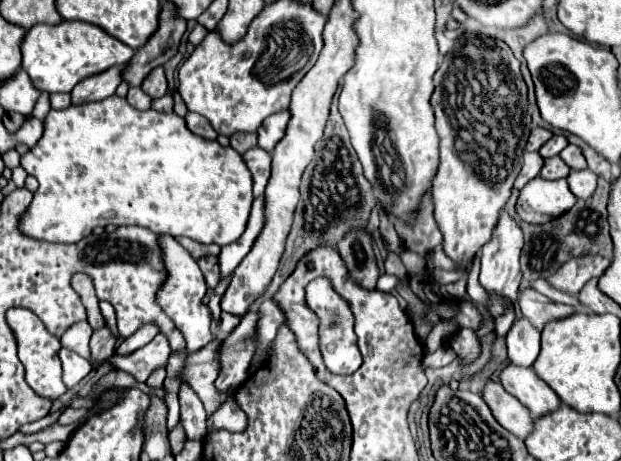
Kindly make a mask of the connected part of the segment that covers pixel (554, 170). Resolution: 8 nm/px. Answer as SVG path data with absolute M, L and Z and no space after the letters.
M552 157L544 161L540 177L542 179L562 179L562 177L568 177L568 173L570 173L570 167L562 161L562 157Z

